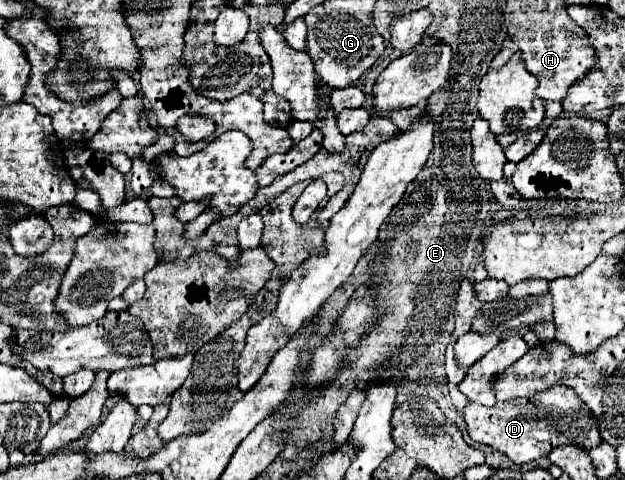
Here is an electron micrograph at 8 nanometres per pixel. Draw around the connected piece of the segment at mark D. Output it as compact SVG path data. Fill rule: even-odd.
M559 384L551 386L545 392L537 392L531 398L505 400L497 402L491 408L469 402L463 410L463 416L467 422L467 432L475 442L491 446L515 464L533 462L563 444L575 444L591 450L601 442L593 412L579 400L579 396L571 388Z

